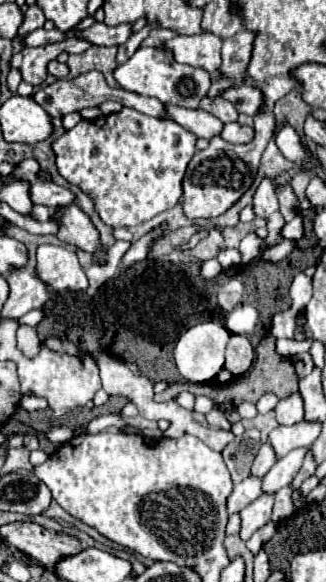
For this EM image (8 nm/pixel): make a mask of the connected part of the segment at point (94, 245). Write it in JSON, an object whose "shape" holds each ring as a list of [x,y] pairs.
{"shape":[[[77,204],[59,210],[59,218],[61,218],[61,228],[57,234],[59,240],[93,254],[93,262],[101,262],[105,256],[105,248],[101,246],[99,230],[93,226],[91,218]]]}

